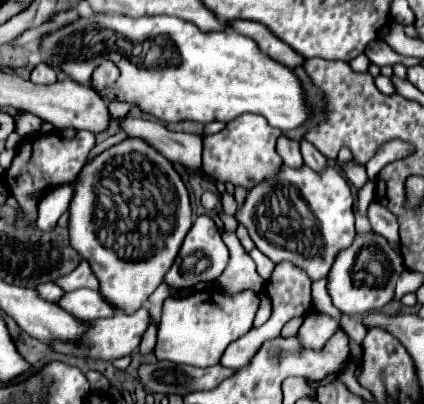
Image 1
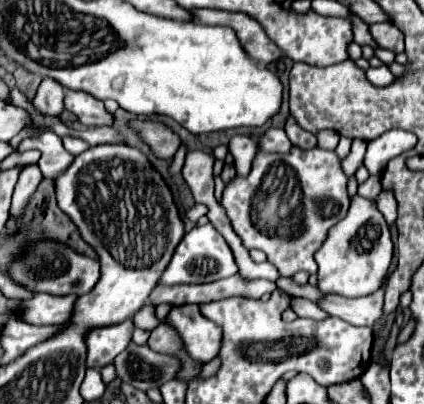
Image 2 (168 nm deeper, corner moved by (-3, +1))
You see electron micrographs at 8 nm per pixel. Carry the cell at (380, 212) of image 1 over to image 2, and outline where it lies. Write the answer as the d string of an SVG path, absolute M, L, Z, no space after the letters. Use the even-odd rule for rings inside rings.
M369 176L367 182L363 182L363 184L359 186L359 196L367 198L367 200L377 202L377 196L379 196L379 194L381 194L381 184L379 184L379 178L375 178L375 176Z

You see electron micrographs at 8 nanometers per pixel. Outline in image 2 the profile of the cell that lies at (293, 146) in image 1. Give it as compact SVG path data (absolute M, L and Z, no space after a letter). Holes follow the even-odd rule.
M269 128L269 130L263 134L259 146L261 146L261 152L287 154L287 150L291 150L293 144L291 144L291 140L287 138L285 130L281 130L281 128Z

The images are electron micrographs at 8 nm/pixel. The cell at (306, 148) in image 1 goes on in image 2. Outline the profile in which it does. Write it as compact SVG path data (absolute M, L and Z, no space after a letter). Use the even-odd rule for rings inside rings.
M293 118L287 120L285 132L287 132L289 140L293 142L293 146L299 146L301 150L311 150L311 148L317 146L317 138L315 138L315 134L311 134L311 132L307 132L307 130L303 130L303 128L299 128L299 126L295 124Z

